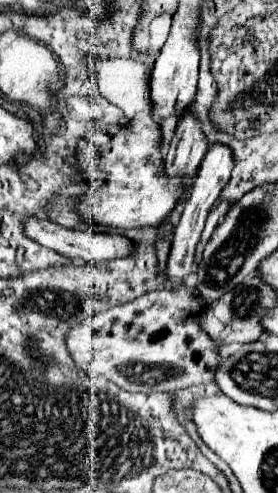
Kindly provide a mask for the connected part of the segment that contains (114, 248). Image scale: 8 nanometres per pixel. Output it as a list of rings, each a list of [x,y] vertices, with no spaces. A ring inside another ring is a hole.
[[[29,218],[29,222],[25,222],[25,232],[29,234],[29,238],[35,238],[35,242],[39,242],[41,246],[57,250],[59,254],[63,254],[71,260],[83,260],[87,264],[103,264],[103,262],[109,262],[115,258],[127,258],[135,252],[135,242],[121,236],[121,234],[71,230],[71,228],[59,226],[59,224],[49,222],[49,220],[39,220],[39,218]]]

